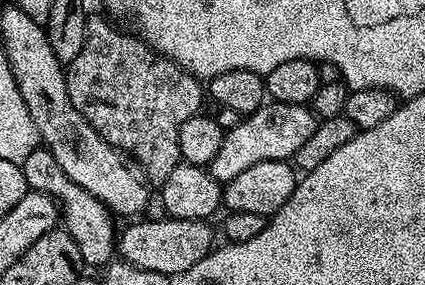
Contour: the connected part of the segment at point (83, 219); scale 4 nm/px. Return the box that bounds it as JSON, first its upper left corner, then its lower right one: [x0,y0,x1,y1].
[21,146,116,265]

